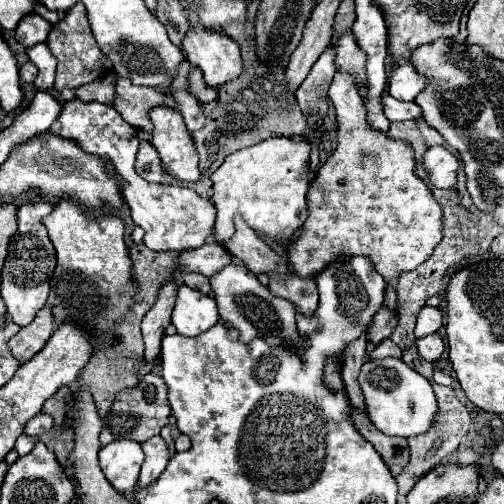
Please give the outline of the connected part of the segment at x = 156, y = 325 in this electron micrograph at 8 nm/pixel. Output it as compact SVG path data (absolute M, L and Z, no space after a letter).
M169 281L169 285L163 285L153 309L149 309L149 313L145 315L145 321L141 323L143 341L145 341L145 361L155 363L155 367L159 365L157 357L161 349L161 339L165 335L165 329L171 323L171 311L175 305L175 289L177 289L175 281Z

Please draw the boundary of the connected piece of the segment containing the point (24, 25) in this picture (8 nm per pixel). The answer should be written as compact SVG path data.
M27 13L17 29L15 29L15 37L19 43L23 43L25 47L33 47L35 43L45 43L47 41L47 35L51 31L51 25L37 13Z

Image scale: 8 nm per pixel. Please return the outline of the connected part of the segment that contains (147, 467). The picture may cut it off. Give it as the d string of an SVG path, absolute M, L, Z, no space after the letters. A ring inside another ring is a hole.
M161 435L145 441L143 451L145 451L145 461L141 467L137 487L145 487L151 481L155 481L165 471L165 467L169 463L169 447Z

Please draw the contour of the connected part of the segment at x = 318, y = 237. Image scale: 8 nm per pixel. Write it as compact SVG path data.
M337 69L333 83L329 87L329 99L337 111L337 149L319 169L315 181L311 183L311 189L307 193L309 215L301 227L301 235L287 245L289 263L299 277L309 277L309 275L313 277L339 255L367 255L369 259L375 261L377 273L383 275L383 279L389 285L383 307L393 311L397 303L395 295L397 277L425 263L443 237L441 207L435 203L429 187L413 173L415 157L411 147L405 141L393 141L391 137L369 129L359 87L351 73Z

